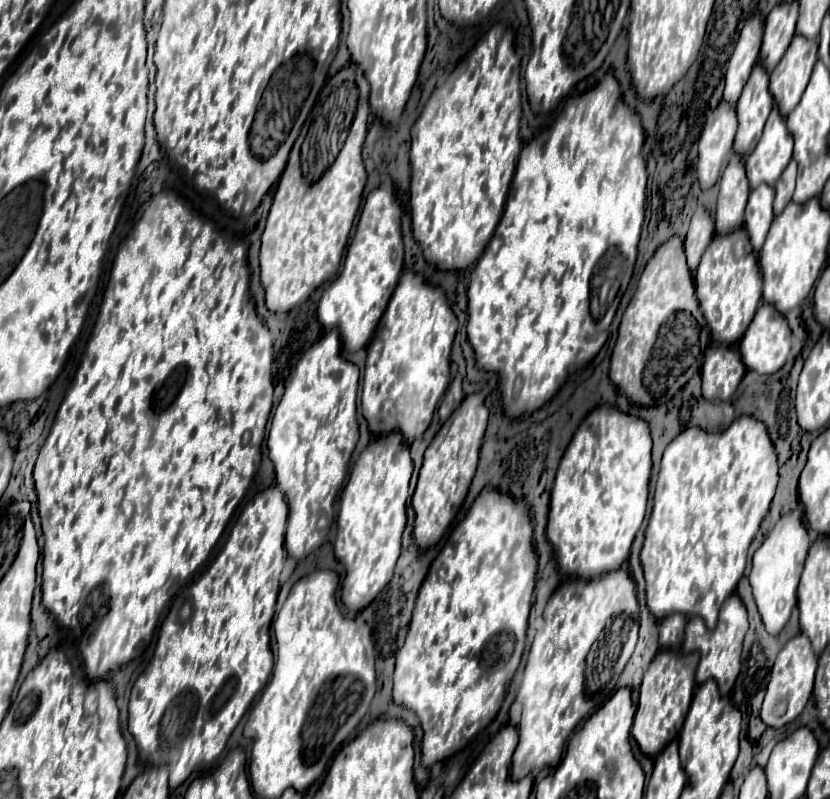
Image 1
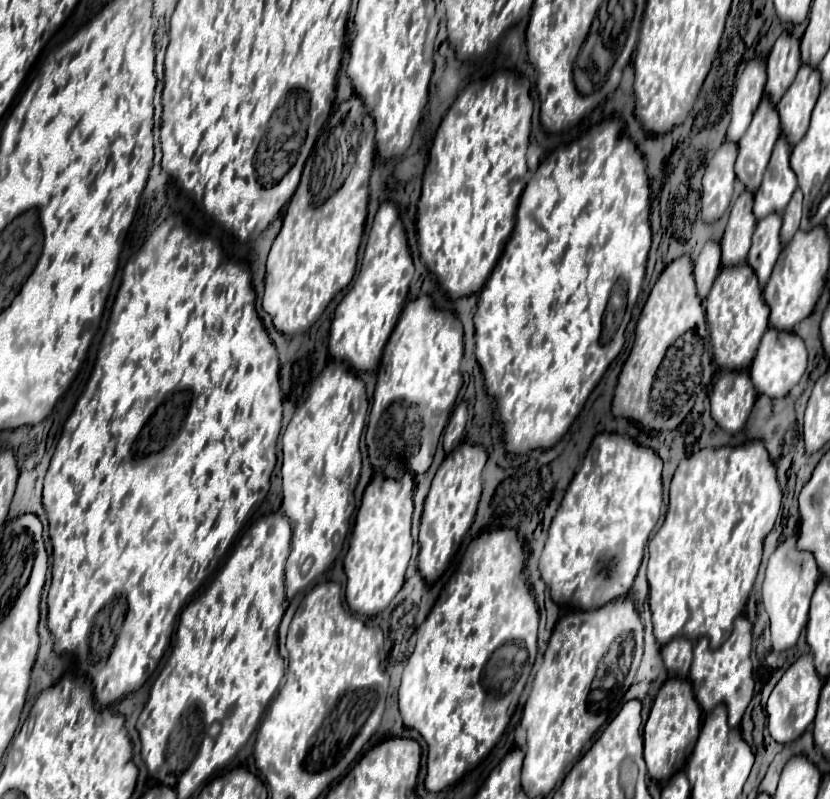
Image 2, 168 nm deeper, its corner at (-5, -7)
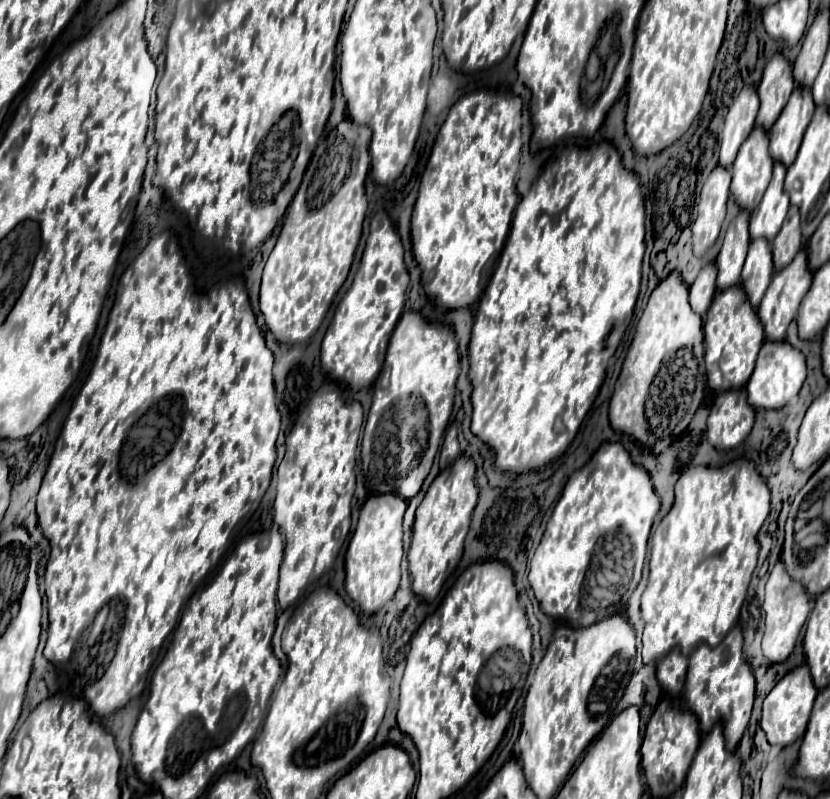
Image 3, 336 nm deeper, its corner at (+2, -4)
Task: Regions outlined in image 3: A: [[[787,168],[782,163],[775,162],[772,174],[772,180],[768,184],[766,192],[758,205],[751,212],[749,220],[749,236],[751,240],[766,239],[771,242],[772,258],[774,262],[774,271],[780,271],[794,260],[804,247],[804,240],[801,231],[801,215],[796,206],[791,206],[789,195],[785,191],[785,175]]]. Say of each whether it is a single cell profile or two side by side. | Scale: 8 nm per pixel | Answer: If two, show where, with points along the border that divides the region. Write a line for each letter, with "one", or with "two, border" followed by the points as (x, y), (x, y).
A: two, border (790, 205), (779, 231), (771, 242)

